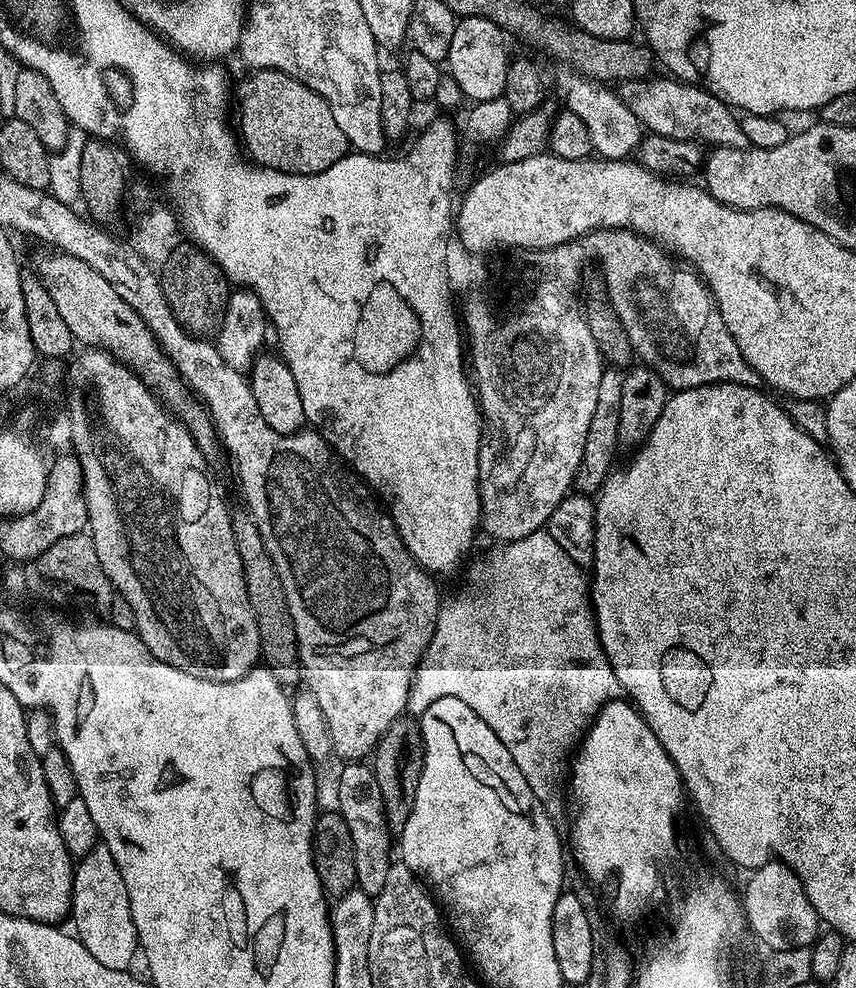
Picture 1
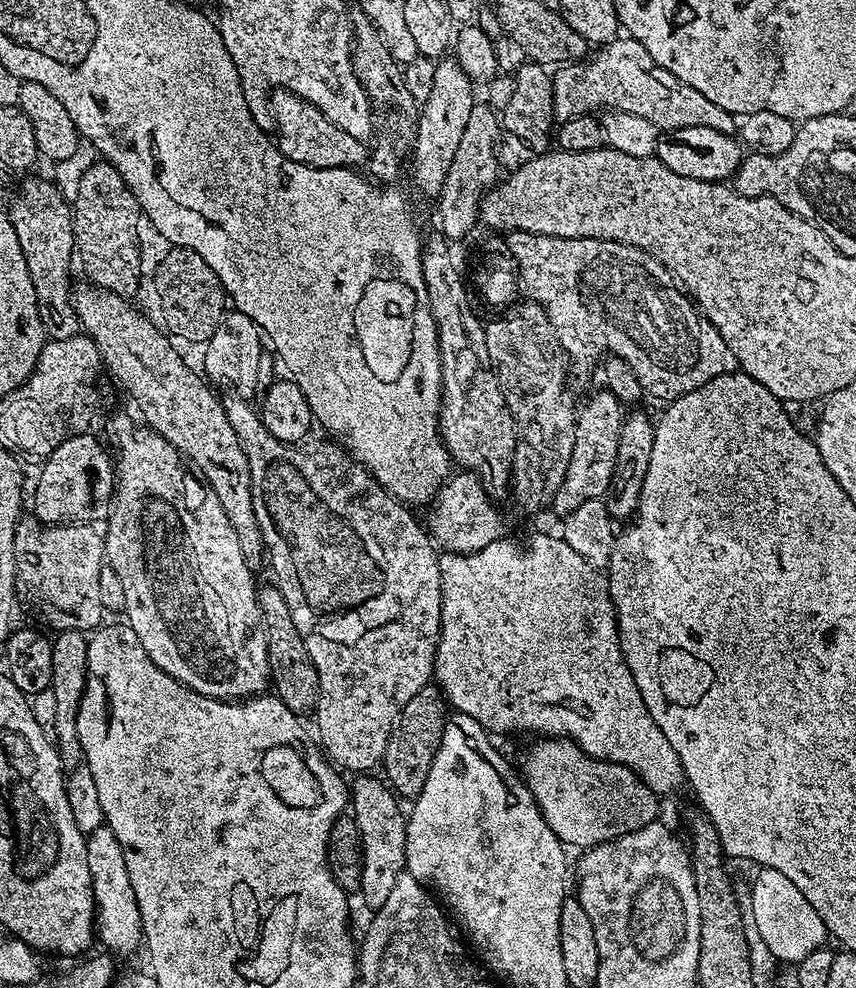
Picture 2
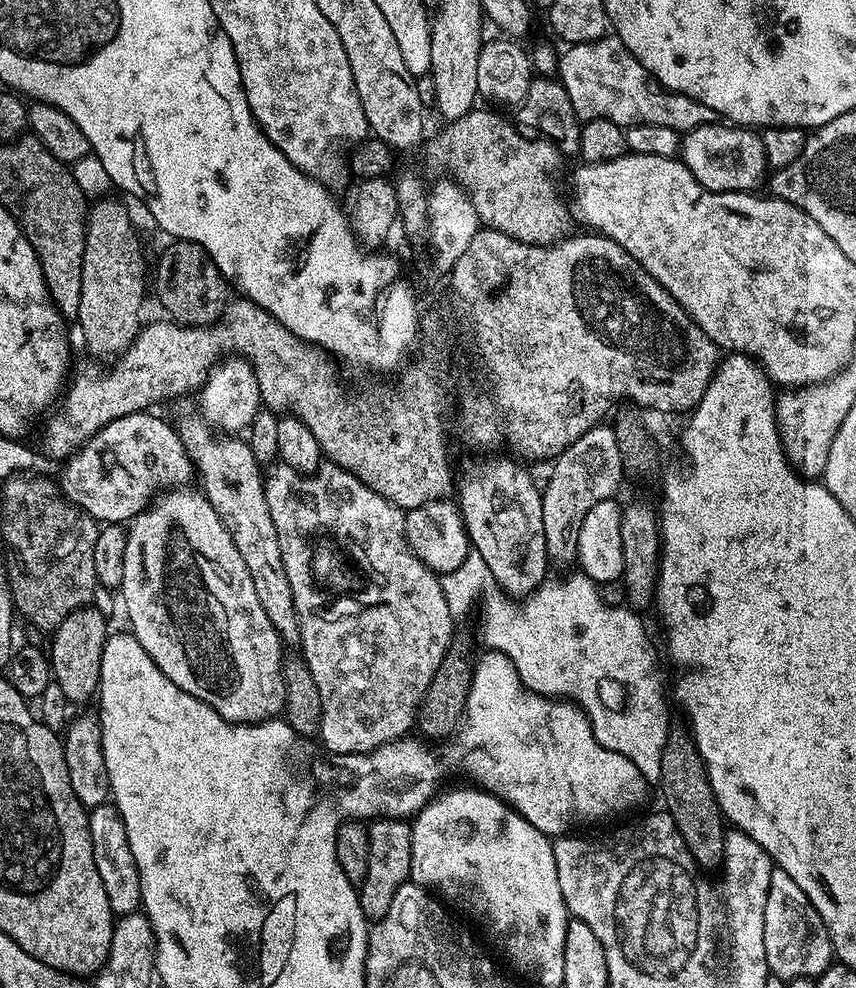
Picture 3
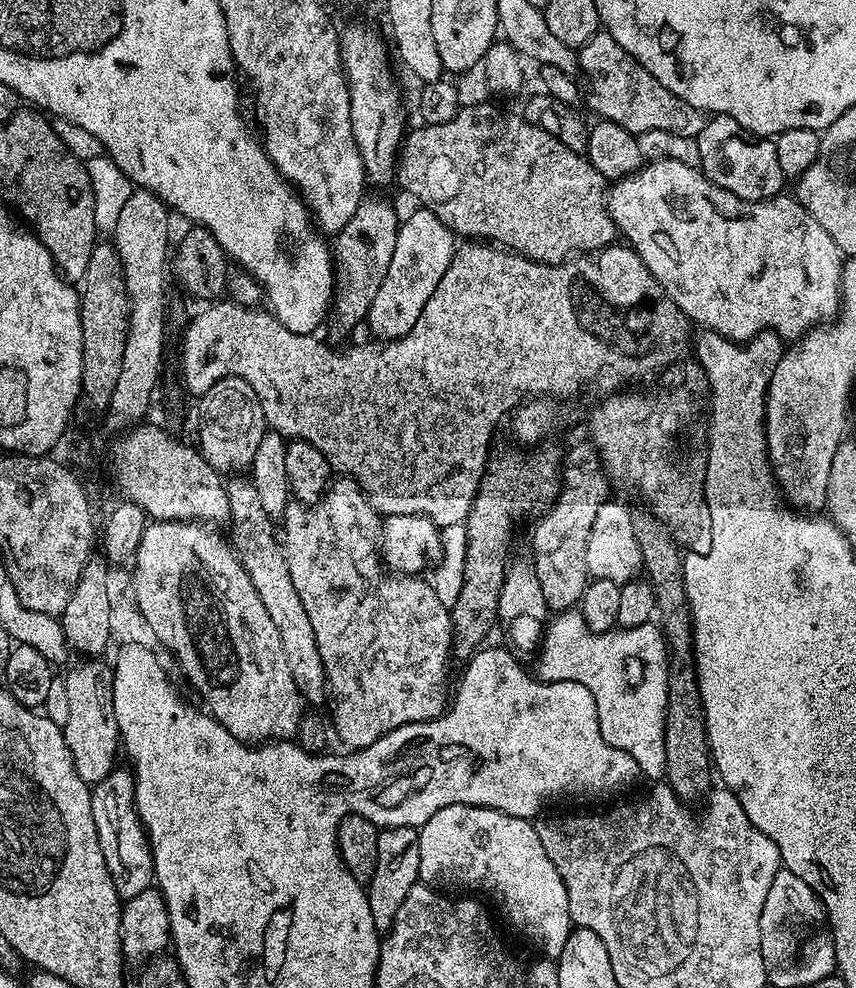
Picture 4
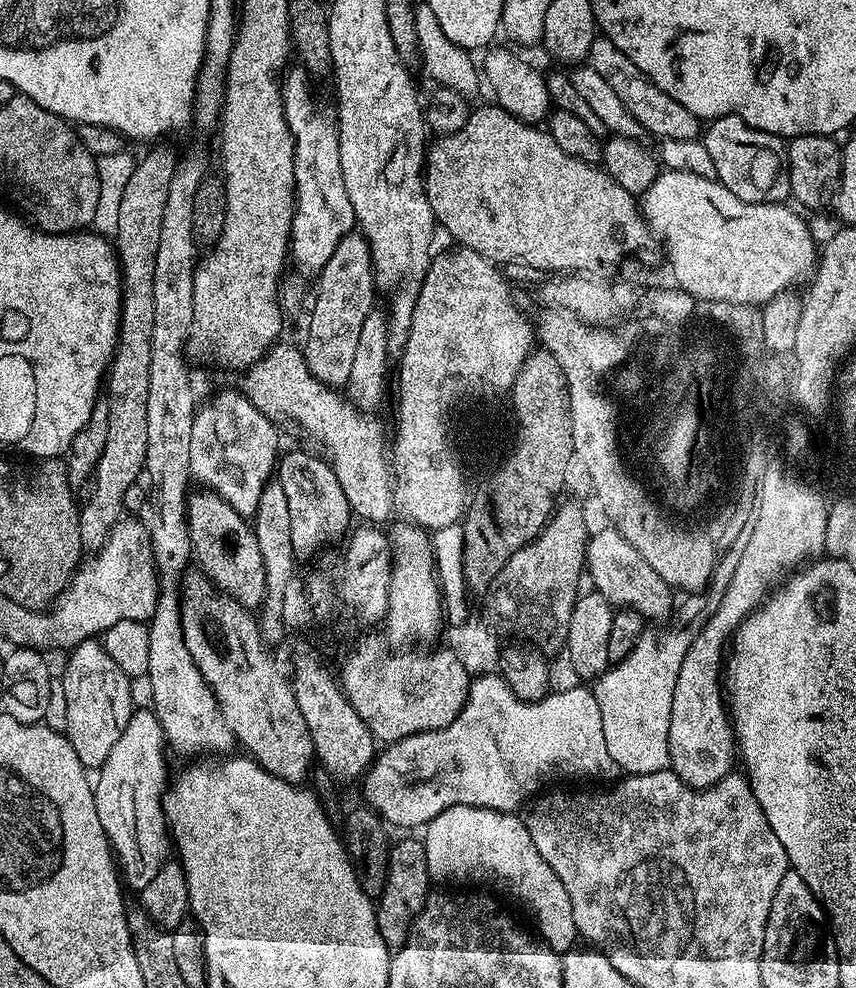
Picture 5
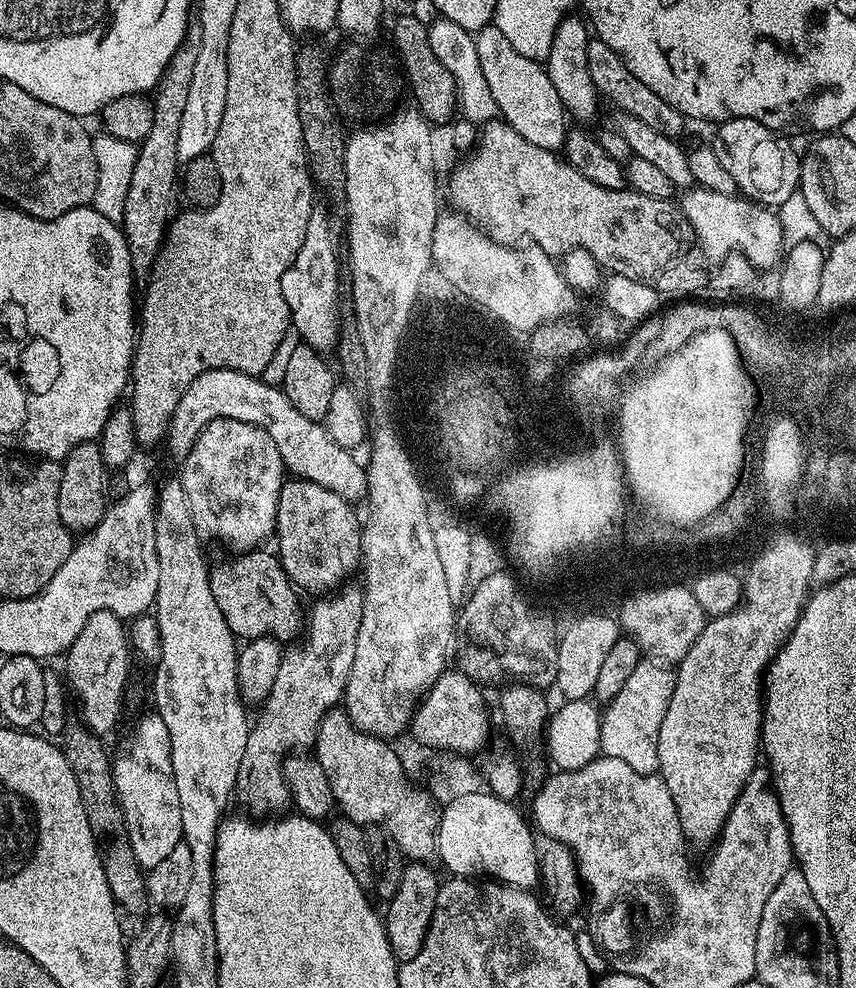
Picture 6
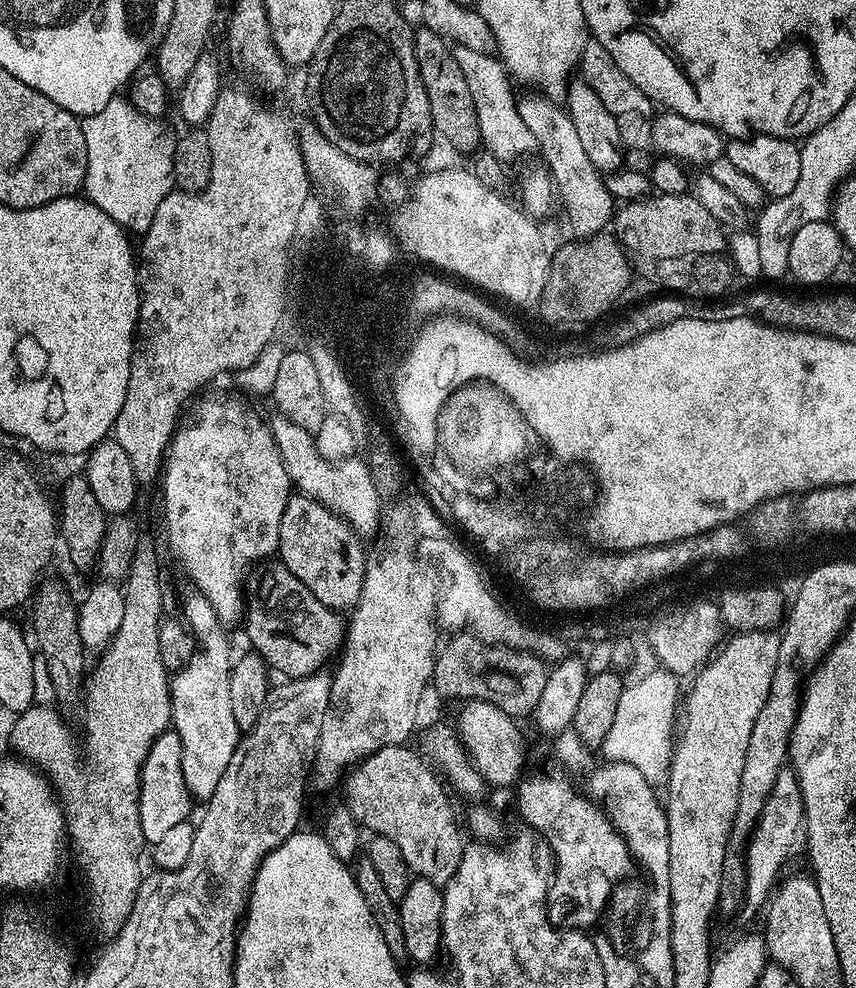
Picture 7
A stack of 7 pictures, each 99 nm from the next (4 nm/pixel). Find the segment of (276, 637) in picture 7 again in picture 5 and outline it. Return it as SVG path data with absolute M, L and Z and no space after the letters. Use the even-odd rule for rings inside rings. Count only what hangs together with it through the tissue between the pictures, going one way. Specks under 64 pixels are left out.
M196 490L187 499L187 517L192 556L199 571L211 578L213 584L249 610L261 607L264 600L266 571L253 525L240 516L221 496L211 490Z

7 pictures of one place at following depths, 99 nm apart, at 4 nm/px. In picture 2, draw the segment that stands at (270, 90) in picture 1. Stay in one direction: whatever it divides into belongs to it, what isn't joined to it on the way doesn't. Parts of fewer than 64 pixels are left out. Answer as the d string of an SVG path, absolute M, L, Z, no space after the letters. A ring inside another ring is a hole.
M276 90L273 91L270 99L272 101L274 128L275 131L280 131L278 147L282 154L286 154L286 158L290 158L299 164L314 166L315 168L355 168L360 170L367 165L370 151L369 145L363 140L354 138L354 134L346 134L346 130L334 126L330 122L330 118L326 118L326 114L322 114L322 110L318 110L301 96L294 95L293 92Z

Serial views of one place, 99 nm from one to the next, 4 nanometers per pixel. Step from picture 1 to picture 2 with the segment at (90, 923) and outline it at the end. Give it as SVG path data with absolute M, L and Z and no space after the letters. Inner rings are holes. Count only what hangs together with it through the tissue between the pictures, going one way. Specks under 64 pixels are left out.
M107 826L100 827L86 836L86 862L90 865L90 882L96 899L96 931L98 940L105 944L107 951L112 954L116 952L132 952L141 947L144 938L144 927L142 926L142 914L138 910L138 898L134 898L134 886L130 886L130 873L126 871L126 854L123 846L114 838L114 830Z

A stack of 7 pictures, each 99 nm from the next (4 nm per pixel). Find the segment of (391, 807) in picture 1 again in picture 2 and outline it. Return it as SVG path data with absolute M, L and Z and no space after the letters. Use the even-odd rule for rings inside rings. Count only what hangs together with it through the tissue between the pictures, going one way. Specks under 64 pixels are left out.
M436 686L418 690L418 694L414 694L414 698L406 702L406 706L402 706L402 714L396 719L386 742L386 754L382 761L383 779L401 801L415 801L422 786L426 786L426 778L430 774L430 766L442 738L446 719L444 708L446 709L446 701Z

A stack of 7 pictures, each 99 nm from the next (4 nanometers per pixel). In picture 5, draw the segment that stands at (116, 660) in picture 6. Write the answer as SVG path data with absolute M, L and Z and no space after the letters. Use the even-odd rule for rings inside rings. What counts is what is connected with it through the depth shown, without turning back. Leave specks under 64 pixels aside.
M99 639L82 641L67 656L66 668L60 676L66 699L65 736L85 768L96 770L104 764L134 711L132 680L114 662Z

